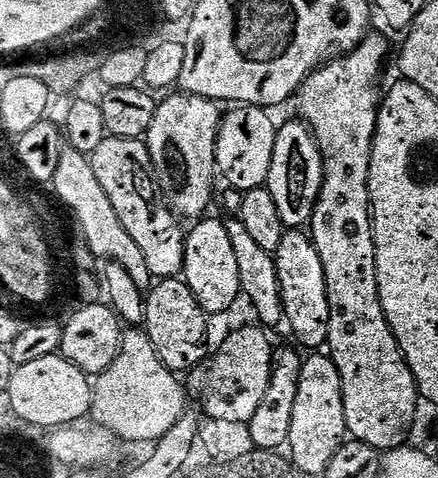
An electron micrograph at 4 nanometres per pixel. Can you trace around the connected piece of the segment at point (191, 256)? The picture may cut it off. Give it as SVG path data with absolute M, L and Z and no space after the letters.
M200 219L195 222L196 225L191 230L187 230L184 239L184 268L182 270L182 280L190 287L190 291L194 291L194 299L198 299L198 303L203 307L204 312L209 315L215 313L224 313L236 300L241 300L242 294L239 285L239 275L237 266L237 257L234 256L233 244L227 235L224 221L204 221L208 219Z

